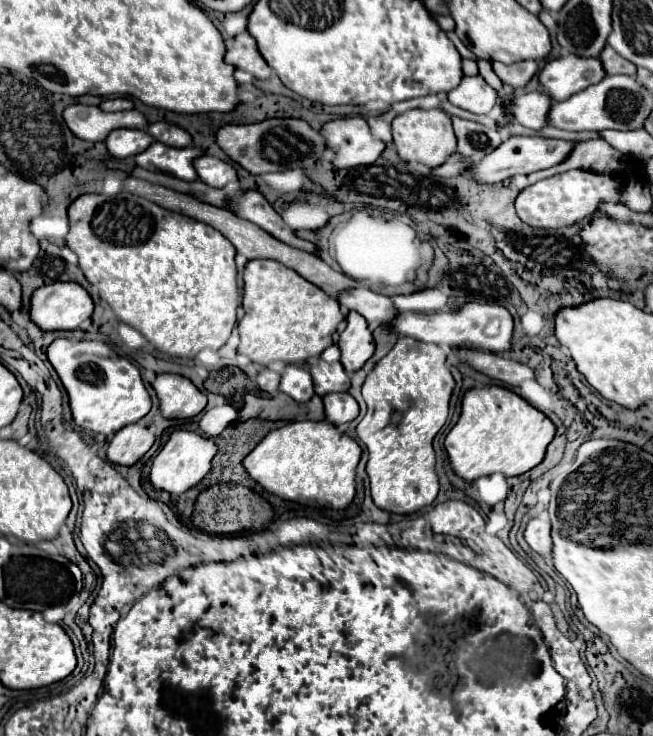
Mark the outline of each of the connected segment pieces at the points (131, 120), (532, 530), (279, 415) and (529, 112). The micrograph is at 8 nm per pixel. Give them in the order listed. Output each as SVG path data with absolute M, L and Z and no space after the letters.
M70 105L64 109L62 117L70 131L84 141L106 141L106 137L114 129L132 129L132 125L148 125L146 117L136 109L108 113L94 105Z
M532 519L524 531L528 545L540 553L542 557L552 557L552 537L550 537L550 523L542 519Z
M246 395L244 407L240 411L240 419L248 421L252 417L272 419L272 421L322 421L324 419L324 407L322 399L314 395L308 403L294 403L288 395L274 395L274 397L256 397Z
M530 91L514 97L510 101L510 111L514 111L514 119L518 119L520 125L540 131L548 125L548 113L552 107L552 99L546 93Z

